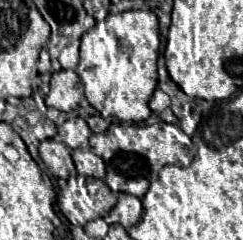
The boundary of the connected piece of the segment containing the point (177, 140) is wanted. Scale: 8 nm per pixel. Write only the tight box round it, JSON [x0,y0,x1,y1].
[90,121,196,199]

